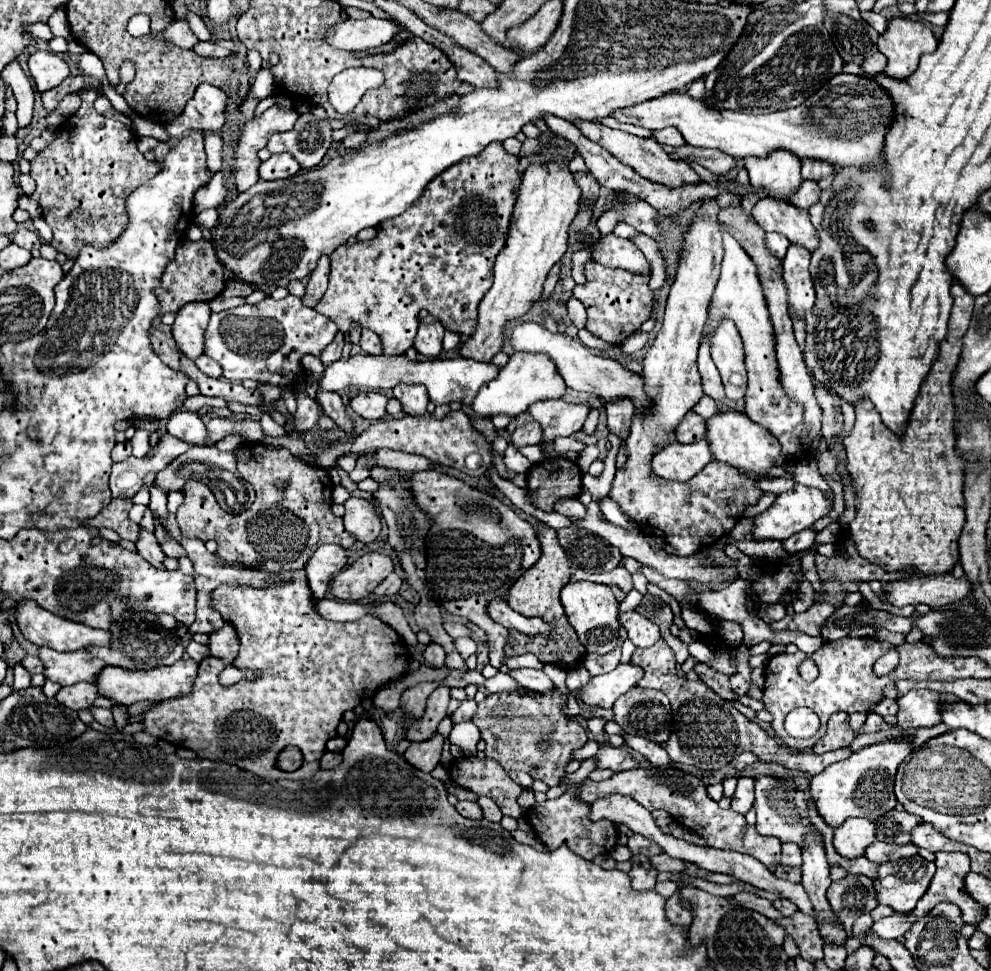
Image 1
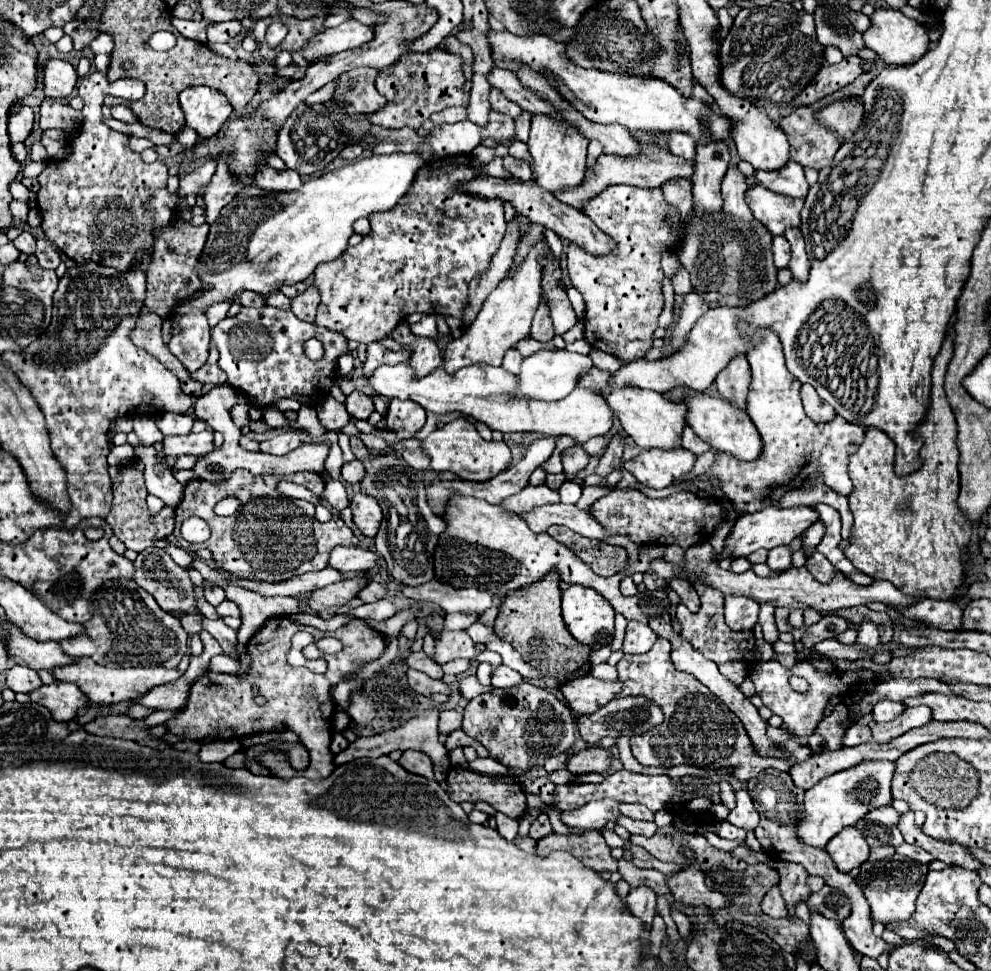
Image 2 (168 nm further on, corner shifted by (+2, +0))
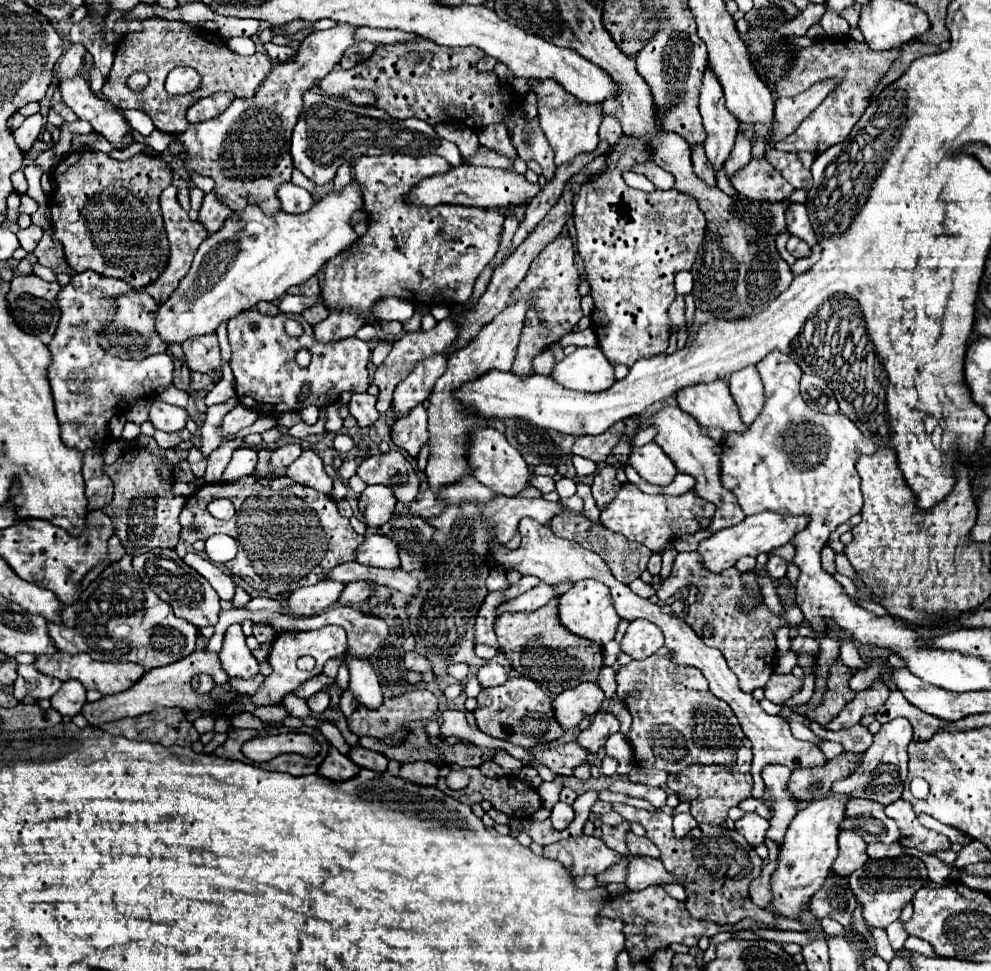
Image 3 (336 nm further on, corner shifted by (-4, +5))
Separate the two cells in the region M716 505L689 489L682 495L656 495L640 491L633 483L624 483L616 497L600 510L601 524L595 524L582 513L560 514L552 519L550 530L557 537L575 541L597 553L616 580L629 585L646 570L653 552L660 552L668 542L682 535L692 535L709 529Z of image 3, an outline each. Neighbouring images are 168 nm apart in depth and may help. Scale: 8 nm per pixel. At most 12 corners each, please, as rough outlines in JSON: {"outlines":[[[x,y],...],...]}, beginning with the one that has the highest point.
{"outlines":[[[624,483],[601,525],[660,552],[709,529],[716,505],[689,489]],[[582,513],[560,514],[557,537],[597,553],[629,585],[653,553]]]}

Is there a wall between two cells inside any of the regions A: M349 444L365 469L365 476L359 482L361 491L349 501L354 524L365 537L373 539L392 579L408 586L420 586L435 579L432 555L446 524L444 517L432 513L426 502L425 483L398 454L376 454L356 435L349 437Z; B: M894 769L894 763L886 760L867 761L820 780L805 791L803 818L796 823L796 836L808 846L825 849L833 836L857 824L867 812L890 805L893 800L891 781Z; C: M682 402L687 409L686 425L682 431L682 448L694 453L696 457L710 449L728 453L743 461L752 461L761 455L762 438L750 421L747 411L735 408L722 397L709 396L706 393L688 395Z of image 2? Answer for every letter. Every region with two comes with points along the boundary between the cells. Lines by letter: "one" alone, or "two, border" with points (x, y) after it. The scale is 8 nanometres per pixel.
A: two, border (360, 491), (370, 495), (377, 502), (383, 516), (373, 539)
B: one
C: two, border (686, 425), (699, 436), (711, 448)

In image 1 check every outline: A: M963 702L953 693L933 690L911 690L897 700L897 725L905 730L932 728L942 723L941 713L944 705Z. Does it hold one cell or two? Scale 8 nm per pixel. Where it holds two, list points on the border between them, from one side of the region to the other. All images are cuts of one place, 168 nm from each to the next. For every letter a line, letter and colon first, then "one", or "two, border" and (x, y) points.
A: one

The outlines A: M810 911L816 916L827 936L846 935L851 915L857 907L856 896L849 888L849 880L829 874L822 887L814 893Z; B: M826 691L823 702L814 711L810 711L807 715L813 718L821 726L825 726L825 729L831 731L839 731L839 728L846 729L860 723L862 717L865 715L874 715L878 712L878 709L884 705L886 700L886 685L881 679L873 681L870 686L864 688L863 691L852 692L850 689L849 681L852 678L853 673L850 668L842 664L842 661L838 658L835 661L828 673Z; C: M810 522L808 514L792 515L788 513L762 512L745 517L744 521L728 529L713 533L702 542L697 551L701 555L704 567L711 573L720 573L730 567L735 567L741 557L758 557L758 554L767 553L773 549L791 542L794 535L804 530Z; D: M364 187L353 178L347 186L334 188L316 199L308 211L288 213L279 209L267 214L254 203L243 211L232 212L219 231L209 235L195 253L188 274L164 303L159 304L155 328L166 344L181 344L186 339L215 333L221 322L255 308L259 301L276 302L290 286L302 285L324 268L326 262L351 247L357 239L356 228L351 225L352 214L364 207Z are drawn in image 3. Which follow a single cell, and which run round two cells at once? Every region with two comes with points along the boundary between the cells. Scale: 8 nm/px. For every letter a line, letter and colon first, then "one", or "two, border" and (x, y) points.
A: two, border (819, 920), (824, 916), (829, 916), (847, 930)
B: two, border (854, 693), (837, 715), (825, 726)
C: one
D: one

